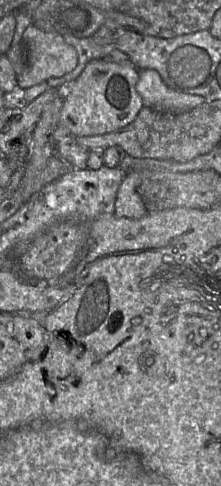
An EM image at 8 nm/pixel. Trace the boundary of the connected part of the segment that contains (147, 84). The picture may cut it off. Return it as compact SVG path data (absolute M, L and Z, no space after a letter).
M153 69L138 70L136 90L140 95L143 106L167 113L189 111L205 103L205 98L193 96L186 92L168 87L159 73Z

